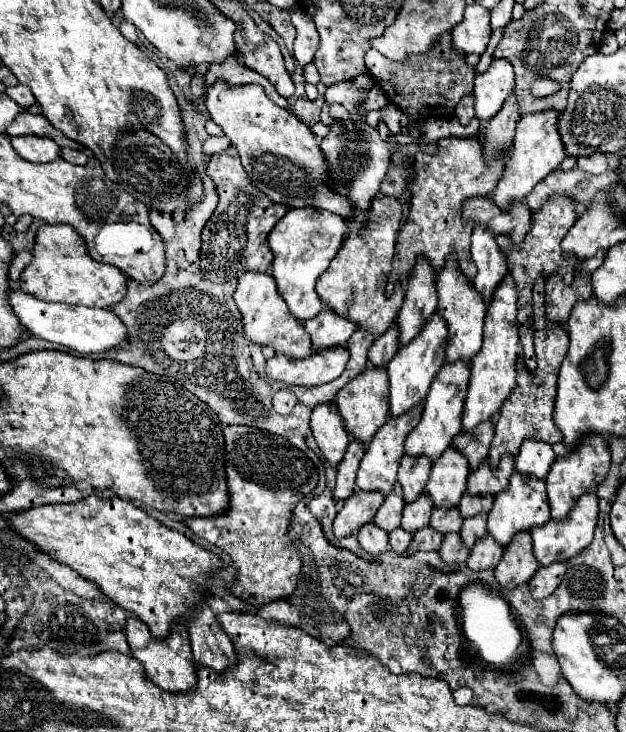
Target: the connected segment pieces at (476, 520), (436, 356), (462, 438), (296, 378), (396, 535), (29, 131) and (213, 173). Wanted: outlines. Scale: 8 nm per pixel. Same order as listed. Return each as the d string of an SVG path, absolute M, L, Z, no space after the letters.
M477 515L477 517L471 517L471 519L465 519L463 521L463 527L459 531L461 539L463 539L463 545L467 549L471 549L475 545L475 541L479 541L481 537L487 535L487 515Z
M437 313L431 317L431 321L423 327L421 335L417 335L409 345L401 347L395 357L389 361L387 375L389 375L389 415L399 417L413 409L417 403L425 401L427 391L433 383L433 377L439 373L441 365L445 363L445 321L437 317Z
M487 421L477 425L473 433L459 433L453 439L453 449L463 453L471 471L475 471L487 459L491 439L493 439L493 423Z
M333 349L333 353L313 353L305 361L289 361L289 357L275 355L267 361L265 373L273 381L313 387L335 381L345 371L347 359L347 349Z
M395 529L395 531L389 533L389 545L391 545L391 549L393 549L395 553L403 555L403 553L407 551L409 543L411 543L411 537L413 537L411 533L405 533L405 531L401 531L401 529Z
M27 111L19 113L13 127L7 129L7 133L11 137L15 135L41 135L41 137L53 137L53 141L59 145L59 147L69 147L69 149L79 149L79 151L85 151L83 145L79 145L77 141L71 141L67 139L63 133L59 133L49 121L45 115L31 115Z
M227 147L223 153L211 155L205 173L215 183L219 203L201 233L201 269L211 275L215 271L215 275L223 279L225 273L219 273L219 267L221 271L229 271L229 277L241 277L247 271L267 273L273 259L267 249L267 235L273 225L287 213L287 207L269 201L269 197L265 197L255 185L251 185L241 165L239 153L233 147Z

